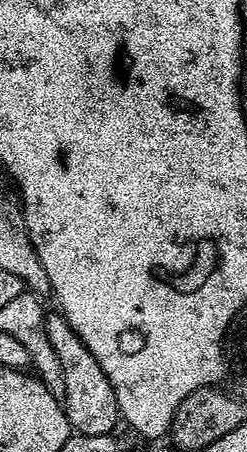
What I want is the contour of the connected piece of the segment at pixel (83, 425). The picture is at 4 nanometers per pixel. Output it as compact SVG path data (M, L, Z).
M61 314L48 315L45 334L49 334L49 342L53 350L57 350L57 358L61 358L61 375L65 378L65 398L61 403L71 423L72 433L80 436L112 435L116 431L114 428L120 427L121 417L113 386L109 386L109 378L105 378L105 370L101 370L97 358L89 354L81 338L77 338L73 326L69 326Z

